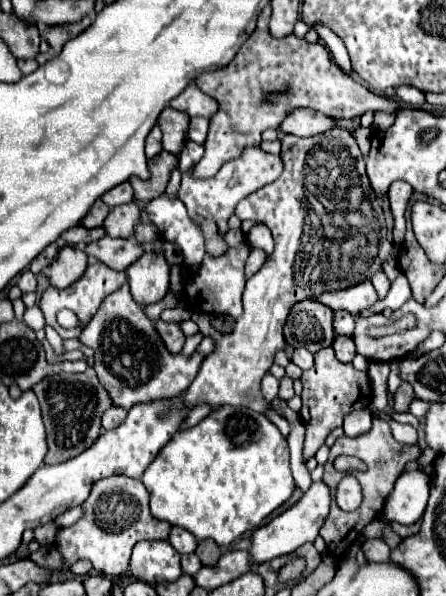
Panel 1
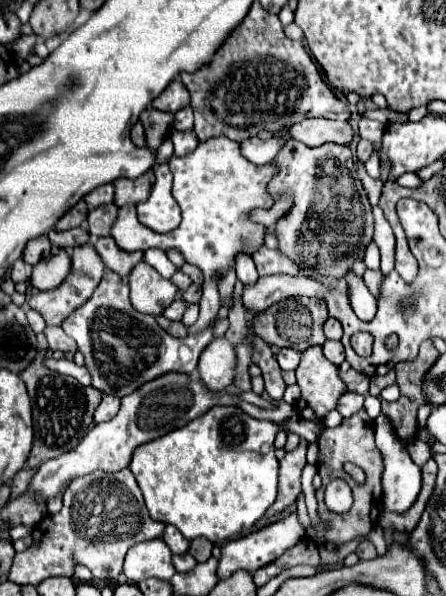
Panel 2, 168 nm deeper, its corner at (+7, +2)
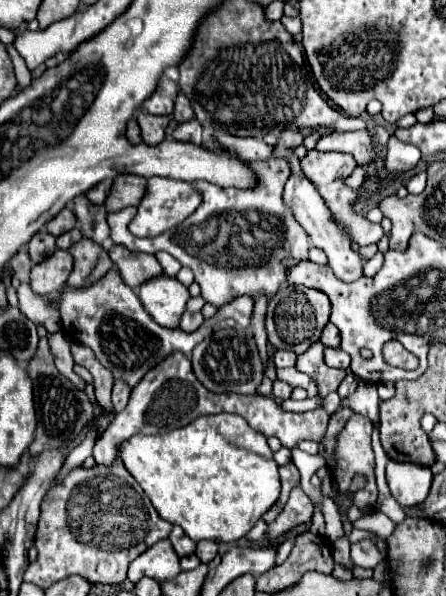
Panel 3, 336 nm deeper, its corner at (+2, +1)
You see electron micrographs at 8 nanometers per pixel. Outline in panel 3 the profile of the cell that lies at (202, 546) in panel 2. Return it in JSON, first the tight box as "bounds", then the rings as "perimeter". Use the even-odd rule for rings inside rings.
{"bounds":[196,541,218,563],"perimeter":[[[200,541],[196,547],[196,555],[202,563],[210,563],[218,553],[218,543],[216,541]]]}

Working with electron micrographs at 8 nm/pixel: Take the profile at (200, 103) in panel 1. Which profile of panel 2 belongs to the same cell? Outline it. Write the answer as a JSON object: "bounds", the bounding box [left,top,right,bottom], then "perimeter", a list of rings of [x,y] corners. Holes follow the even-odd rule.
{"bounds":[151,80,189,114],"perimeter":[[[175,80],[171,82],[171,86],[167,86],[167,90],[163,90],[163,94],[155,98],[155,102],[151,102],[151,108],[175,114],[179,108],[187,104],[189,104],[189,92],[181,80]]]}

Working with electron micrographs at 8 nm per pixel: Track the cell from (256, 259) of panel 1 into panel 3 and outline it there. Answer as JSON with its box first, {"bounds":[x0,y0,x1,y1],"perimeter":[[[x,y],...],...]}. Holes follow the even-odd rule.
{"bounds":[272,380,292,399],"perimeter":[[[281,380],[273,381],[272,395],[274,397],[278,397],[278,399],[290,399],[290,391],[292,391],[292,387]]]}

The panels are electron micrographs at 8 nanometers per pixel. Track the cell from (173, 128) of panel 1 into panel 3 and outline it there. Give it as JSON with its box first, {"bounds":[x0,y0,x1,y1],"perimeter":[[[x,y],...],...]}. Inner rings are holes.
{"bounds":[138,109,170,145],"perimeter":[[[140,109],[140,113],[138,113],[138,125],[142,129],[142,139],[148,145],[158,145],[158,143],[164,141],[168,123],[170,123],[168,115],[156,117],[156,115],[152,115],[152,113],[144,111],[144,109]]]}

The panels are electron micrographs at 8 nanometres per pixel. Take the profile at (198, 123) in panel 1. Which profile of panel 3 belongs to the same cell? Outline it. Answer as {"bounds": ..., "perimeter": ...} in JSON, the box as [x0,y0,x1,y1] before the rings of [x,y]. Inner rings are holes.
{"bounds":[174,93,194,123],"perimeter":[[[180,93],[178,99],[176,99],[176,107],[174,107],[174,119],[176,119],[178,123],[186,123],[186,121],[190,121],[192,117],[194,117],[194,111],[192,111],[188,99]]]}

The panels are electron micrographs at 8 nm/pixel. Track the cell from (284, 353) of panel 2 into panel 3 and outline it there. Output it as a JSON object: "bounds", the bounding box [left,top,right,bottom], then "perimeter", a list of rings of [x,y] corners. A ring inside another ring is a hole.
{"bounds":[274,351,296,367],"perimeter":[[[276,351],[274,353],[274,365],[276,367],[294,367],[296,365],[296,353],[294,351]]]}

